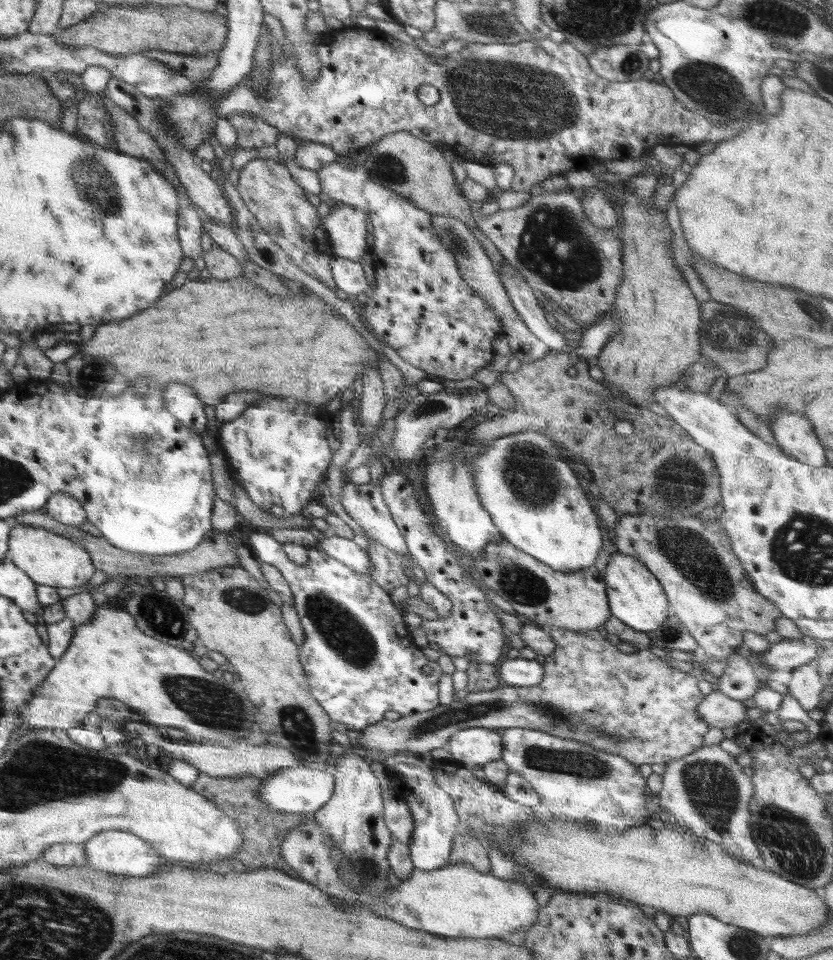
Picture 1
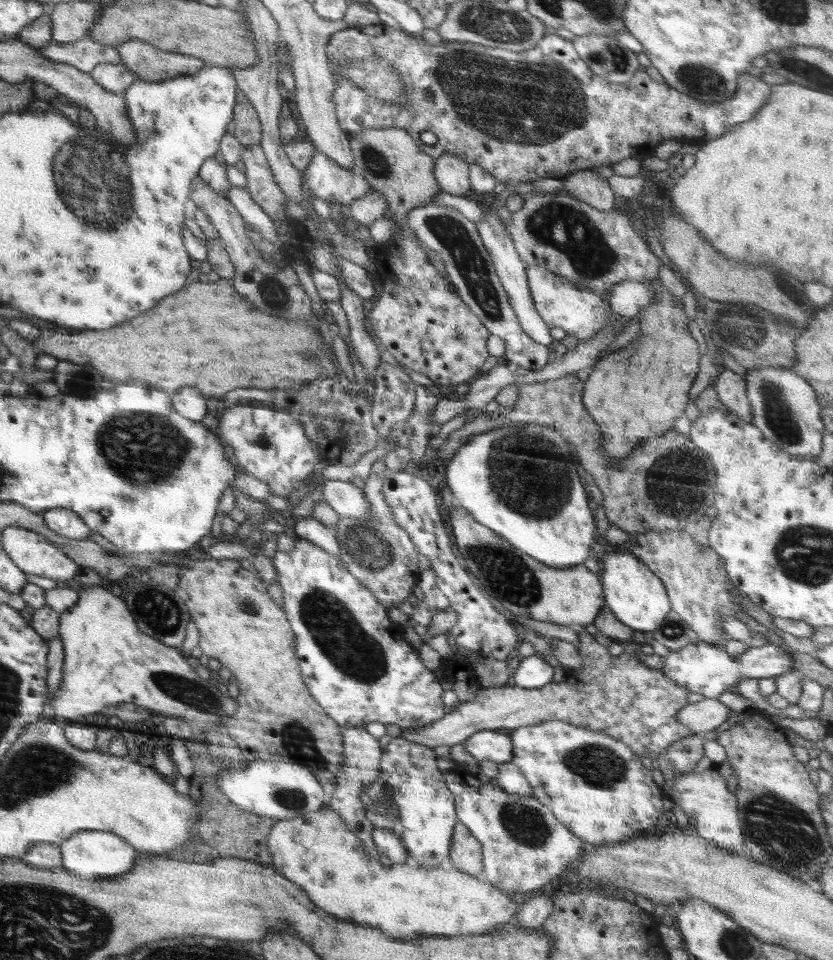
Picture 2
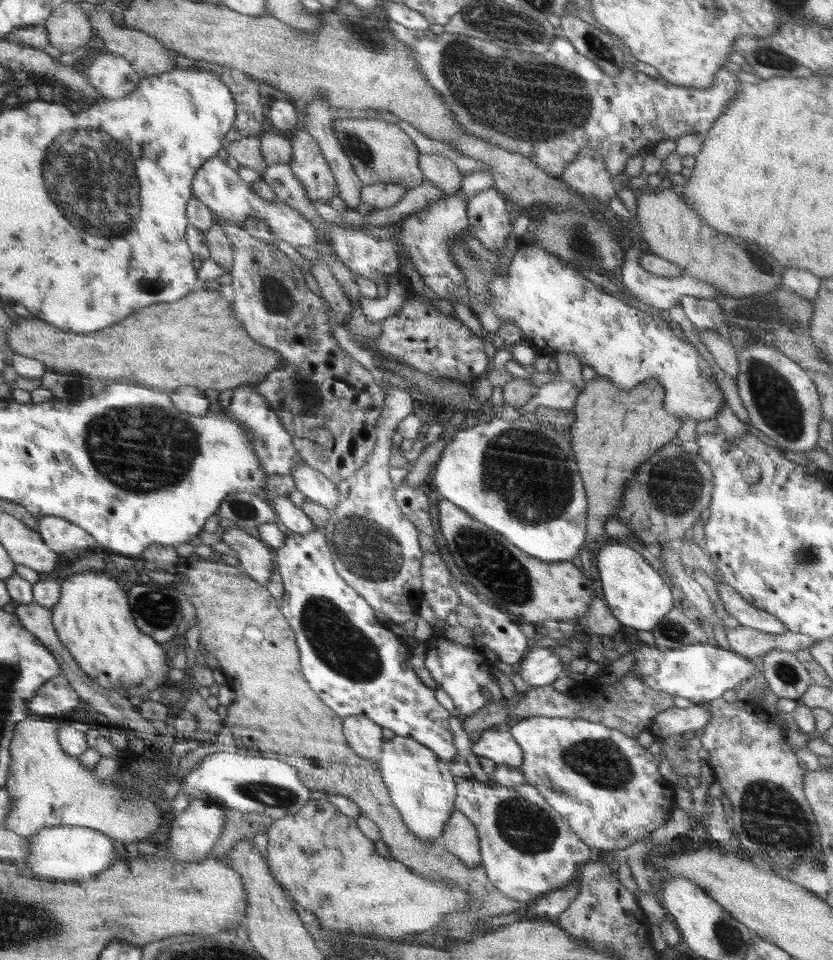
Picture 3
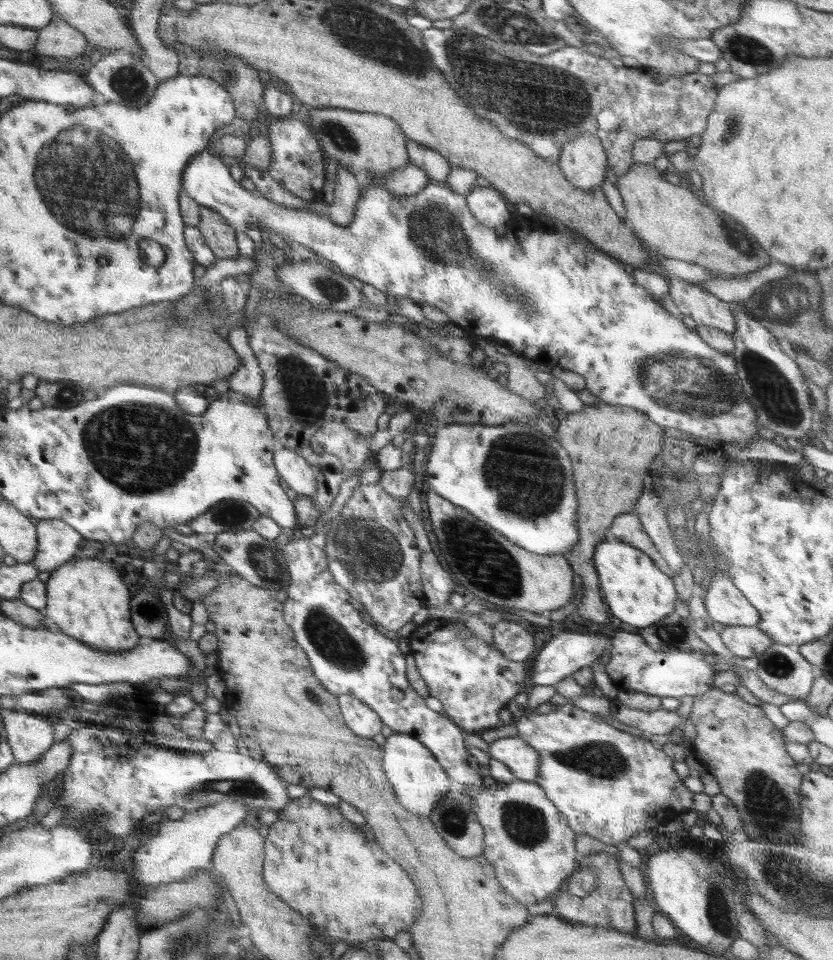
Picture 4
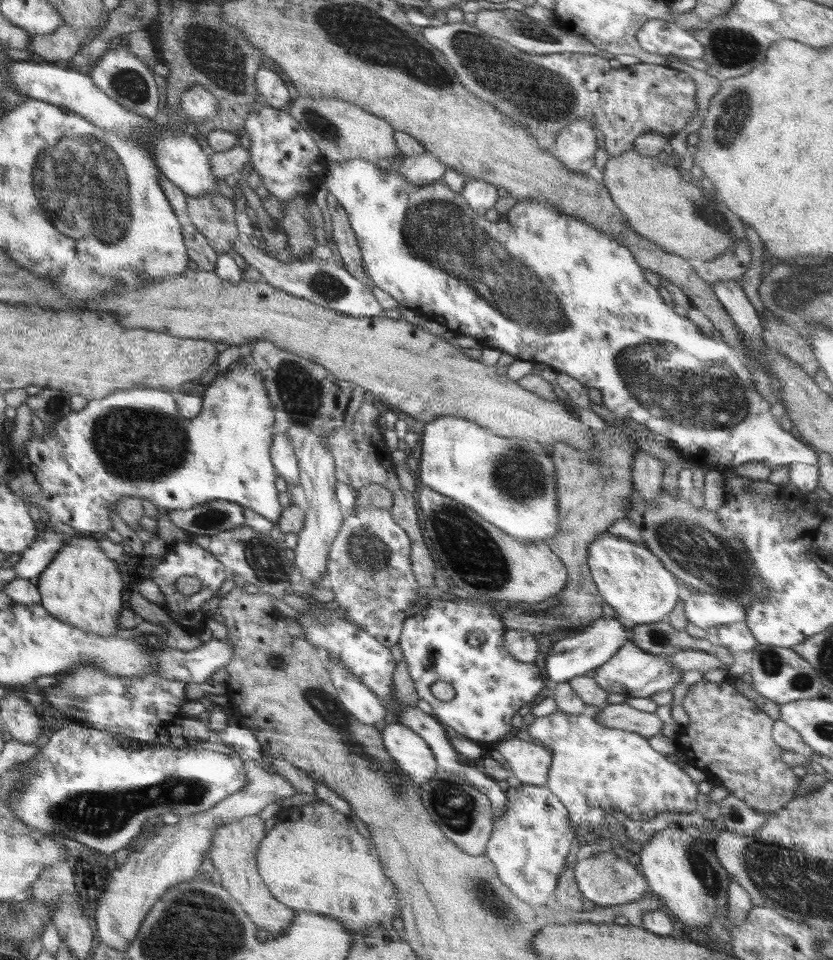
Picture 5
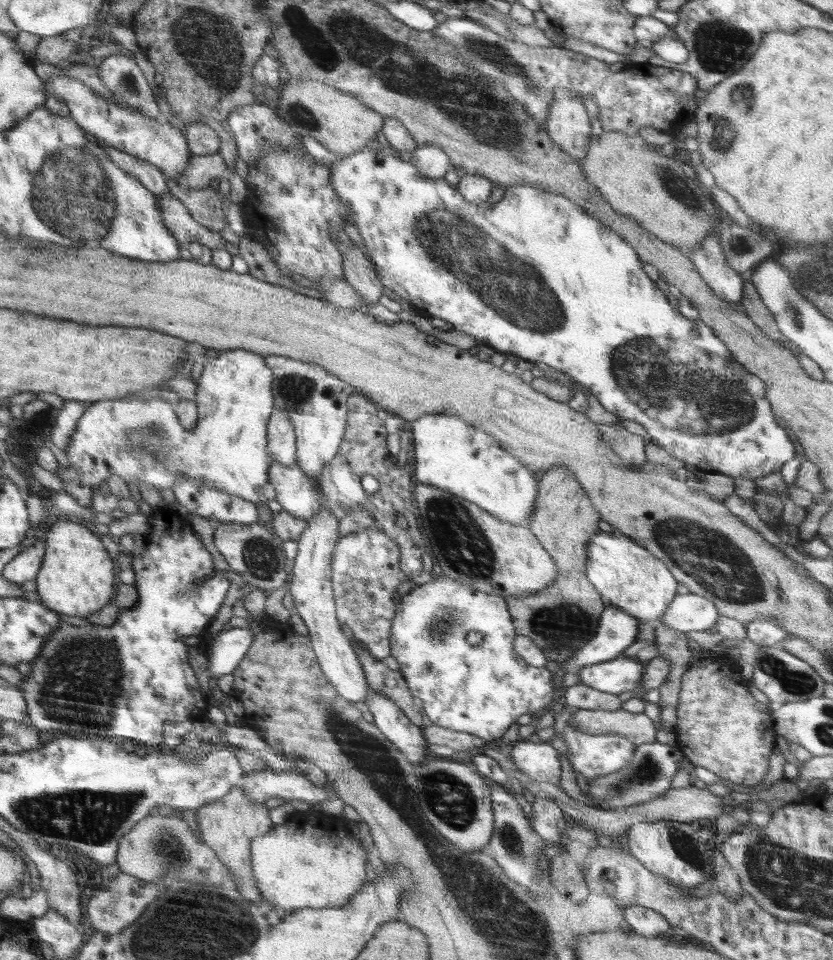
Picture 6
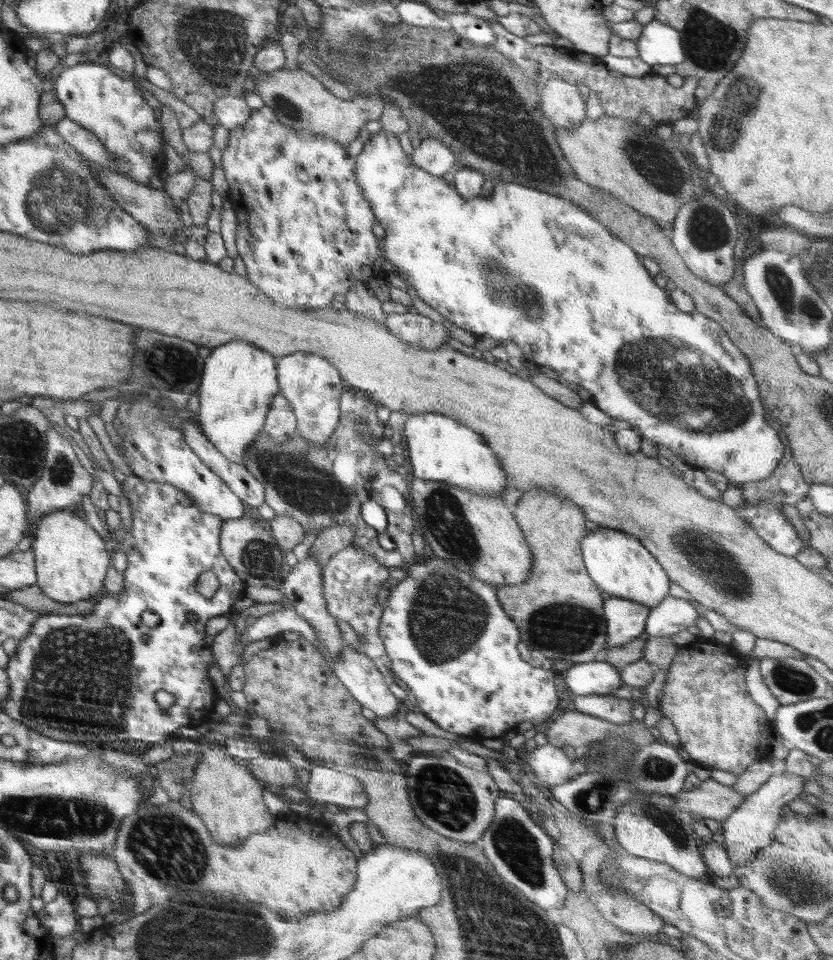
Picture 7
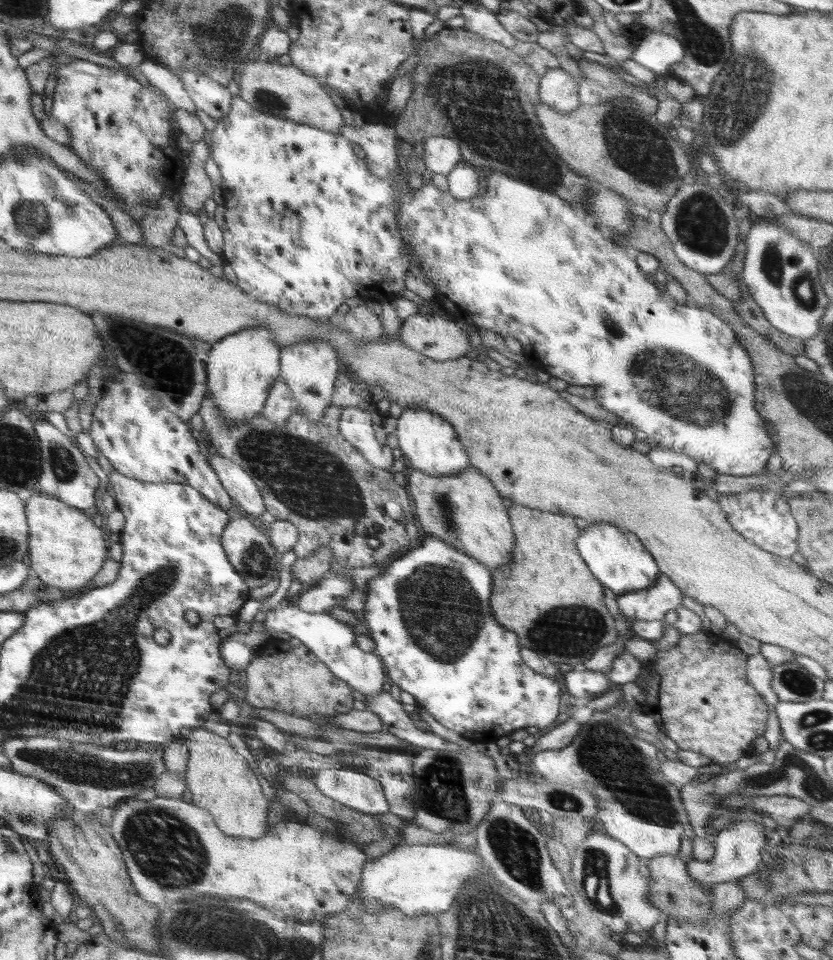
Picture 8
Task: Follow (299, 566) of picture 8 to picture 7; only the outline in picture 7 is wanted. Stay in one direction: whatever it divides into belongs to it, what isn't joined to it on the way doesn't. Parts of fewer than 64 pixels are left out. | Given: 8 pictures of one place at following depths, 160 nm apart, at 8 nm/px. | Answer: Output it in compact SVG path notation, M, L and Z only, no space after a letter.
M340 524L323 530L312 544L309 552L314 555L322 566L335 553L344 551L354 540L354 529L349 524Z

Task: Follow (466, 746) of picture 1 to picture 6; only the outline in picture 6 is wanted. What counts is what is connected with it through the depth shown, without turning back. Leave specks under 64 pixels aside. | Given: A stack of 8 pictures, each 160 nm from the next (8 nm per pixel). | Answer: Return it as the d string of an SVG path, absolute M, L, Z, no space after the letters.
M519 739L510 751L512 761L528 778L556 785L559 784L562 774L558 754L547 741L537 744Z

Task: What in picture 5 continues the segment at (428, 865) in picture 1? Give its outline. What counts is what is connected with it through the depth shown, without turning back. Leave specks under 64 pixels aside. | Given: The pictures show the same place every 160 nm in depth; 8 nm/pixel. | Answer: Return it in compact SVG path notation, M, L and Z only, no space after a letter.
M386 723L381 737L390 756L414 784L422 786L440 768L428 743L405 724Z

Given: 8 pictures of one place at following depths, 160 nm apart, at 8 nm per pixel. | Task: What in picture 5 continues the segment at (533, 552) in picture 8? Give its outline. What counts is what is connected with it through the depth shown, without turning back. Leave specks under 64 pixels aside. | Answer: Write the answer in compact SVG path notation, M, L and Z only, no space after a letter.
M607 426L606 431L591 430L594 450L576 451L574 447L558 442L552 448L554 475L556 475L557 515L559 529L552 538L544 543L566 567L568 580L558 593L560 604L552 606L552 610L544 616L536 614L520 614L518 610L506 610L502 614L503 624L507 629L520 628L532 634L540 632L576 632L588 628L597 618L602 616L602 605L605 600L600 596L597 586L592 580L587 563L589 546L615 521L626 518L631 505L632 492L632 457L640 449L636 449L631 437L614 426Z

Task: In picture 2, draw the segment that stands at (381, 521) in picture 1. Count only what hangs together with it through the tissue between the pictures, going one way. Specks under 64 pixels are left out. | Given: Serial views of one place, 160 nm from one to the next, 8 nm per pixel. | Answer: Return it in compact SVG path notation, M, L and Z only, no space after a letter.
M326 479L320 486L323 501L341 517L371 519L371 512L363 490L351 482Z

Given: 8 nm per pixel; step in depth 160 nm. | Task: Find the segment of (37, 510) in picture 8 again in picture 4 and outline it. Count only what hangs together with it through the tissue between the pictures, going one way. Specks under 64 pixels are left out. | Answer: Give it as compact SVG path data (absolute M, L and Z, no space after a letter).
M72 558L51 571L45 585L47 603L43 611L49 623L58 628L60 632L107 653L119 653L133 649L144 639L137 633L133 624L130 624L131 608L128 608L128 604L130 604L128 588L122 584L118 570L108 566L104 559L80 558L76 560Z

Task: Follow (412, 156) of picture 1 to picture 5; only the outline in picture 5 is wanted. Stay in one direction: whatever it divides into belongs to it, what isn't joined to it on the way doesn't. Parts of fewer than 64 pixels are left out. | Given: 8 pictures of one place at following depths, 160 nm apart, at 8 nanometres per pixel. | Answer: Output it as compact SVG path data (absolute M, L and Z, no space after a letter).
M297 97L287 105L286 111L314 139L328 163L363 158L378 162L381 158L394 160L400 151L394 140L395 128L383 118L364 110L346 99Z

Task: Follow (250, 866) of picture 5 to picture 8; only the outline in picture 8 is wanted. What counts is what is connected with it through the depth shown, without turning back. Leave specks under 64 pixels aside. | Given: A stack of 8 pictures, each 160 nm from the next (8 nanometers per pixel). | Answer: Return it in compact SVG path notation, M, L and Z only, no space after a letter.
M204 726L194 727L184 738L189 752L184 777L193 794L193 805L209 810L220 830L231 837L262 838L266 834L268 802L246 758Z

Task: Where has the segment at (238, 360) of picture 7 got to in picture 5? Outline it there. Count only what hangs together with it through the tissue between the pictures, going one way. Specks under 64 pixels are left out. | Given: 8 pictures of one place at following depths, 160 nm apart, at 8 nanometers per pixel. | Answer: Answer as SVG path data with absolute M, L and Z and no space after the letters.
M232 363L230 368L223 373L213 373L216 374L216 378L212 376L212 382L210 382L210 378L208 379L205 390L204 397L202 397L202 410L195 418L184 418L182 417L181 412L178 412L178 404L176 404L176 398L178 398L178 394L170 394L170 390L144 390L144 388L134 388L134 390L118 390L118 392L114 392L114 394L108 394L106 398L102 398L102 400L94 400L88 402L88 405L81 410L76 412L70 412L68 415L62 417L58 423L54 425L48 426L48 429L44 428L44 436L43 438L37 438L34 430L30 428L31 438L28 440L27 444L25 443L21 451L18 452L14 450L12 454L12 468L10 471L3 477L3 482L6 482L8 486L14 490L14 492L20 495L22 498L30 500L30 502L34 502L36 506L40 509L42 513L48 514L48 516L56 517L60 522L66 523L68 526L74 527L80 534L87 535L92 532L103 532L105 533L108 529L112 528L112 523L110 522L110 517L108 517L108 506L115 506L114 510L117 512L117 502L120 498L126 497L136 497L141 499L150 500L152 504L154 504L157 508L162 508L167 512L169 510L188 510L197 504L204 504L204 502L208 502L209 500L229 500L230 502L237 502L242 506L252 509L254 512L258 514L262 514L264 518L270 519L271 521L277 522L280 518L281 514L284 512L284 508L278 504L278 490L276 490L276 486L274 486L274 480L276 480L276 476L274 476L274 466L272 466L273 462L270 462L270 454L272 451L270 450L270 442L272 442L272 426L274 426L274 416L272 416L272 408L270 408L270 399L268 398L268 393L265 387L265 384L261 381L259 377L259 370L254 366L250 365L239 365L238 363Z

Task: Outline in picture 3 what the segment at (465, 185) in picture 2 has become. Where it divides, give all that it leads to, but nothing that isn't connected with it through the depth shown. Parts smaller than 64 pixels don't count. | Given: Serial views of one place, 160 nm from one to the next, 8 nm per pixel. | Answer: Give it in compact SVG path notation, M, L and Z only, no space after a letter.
M421 152L418 166L423 172L423 177L446 194L460 192L463 174L457 164L447 156Z

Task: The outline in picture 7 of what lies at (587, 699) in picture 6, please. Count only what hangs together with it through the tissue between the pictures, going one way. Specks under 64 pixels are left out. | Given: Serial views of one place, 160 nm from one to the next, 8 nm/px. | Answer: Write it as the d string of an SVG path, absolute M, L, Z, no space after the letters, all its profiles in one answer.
M615 694L588 696L575 695L574 706L576 710L603 718L614 724L624 724L633 720L633 704L628 699L616 697Z

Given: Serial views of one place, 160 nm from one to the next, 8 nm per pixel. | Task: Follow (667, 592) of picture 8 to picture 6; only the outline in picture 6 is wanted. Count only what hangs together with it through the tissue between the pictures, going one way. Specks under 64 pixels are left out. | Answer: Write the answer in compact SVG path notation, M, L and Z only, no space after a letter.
M611 604L609 607L605 607L601 614L599 627L597 628L595 637L586 642L584 646L581 646L572 652L572 657L568 659L568 662L565 665L566 670L575 673L582 669L583 666L606 662L621 656L622 652L635 641L639 631L639 623L639 618L624 612L616 605Z

